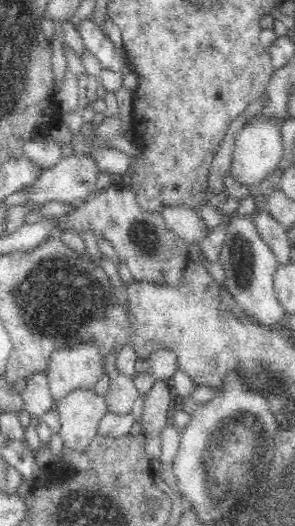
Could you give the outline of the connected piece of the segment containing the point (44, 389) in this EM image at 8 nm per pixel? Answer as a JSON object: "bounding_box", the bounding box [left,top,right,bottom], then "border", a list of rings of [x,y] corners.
{"bounding_box":[22,370,54,419],"border":[[[40,370],[22,383],[23,409],[30,414],[30,418],[40,419],[54,402],[45,372],[46,370]]]}

